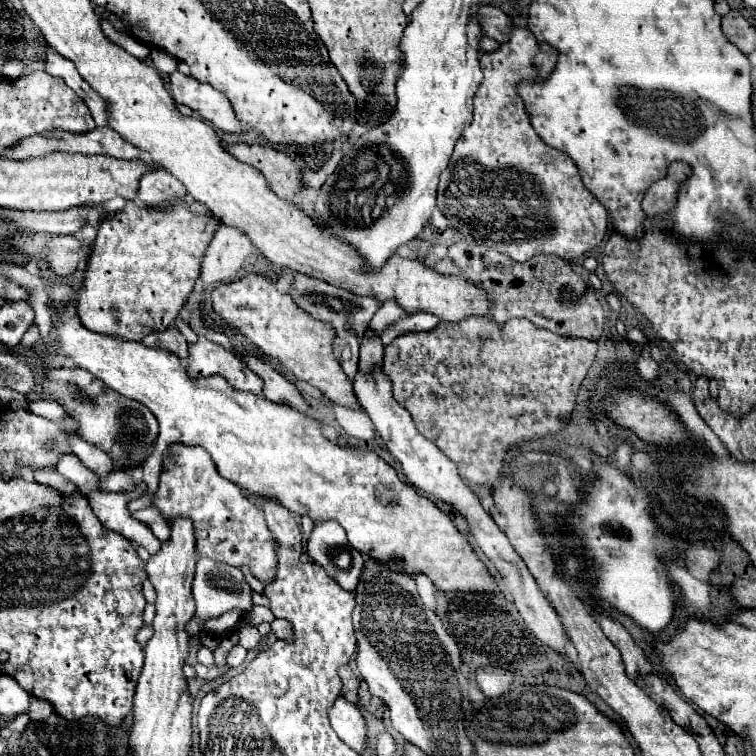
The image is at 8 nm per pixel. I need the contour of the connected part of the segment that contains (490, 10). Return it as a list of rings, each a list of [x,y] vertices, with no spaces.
[[[486,6],[480,10],[480,22],[484,26],[486,36],[494,38],[496,42],[508,42],[510,40],[510,32],[512,32],[512,18],[494,8],[494,6]]]

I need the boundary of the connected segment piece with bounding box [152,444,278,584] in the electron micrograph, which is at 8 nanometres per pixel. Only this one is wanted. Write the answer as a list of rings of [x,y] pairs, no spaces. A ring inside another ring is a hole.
[[[172,444],[164,452],[160,486],[152,496],[152,506],[160,510],[168,524],[176,518],[192,520],[198,554],[236,568],[246,566],[262,584],[276,578],[276,540],[266,526],[264,512],[242,496],[236,484],[218,474],[214,460],[204,448]]]

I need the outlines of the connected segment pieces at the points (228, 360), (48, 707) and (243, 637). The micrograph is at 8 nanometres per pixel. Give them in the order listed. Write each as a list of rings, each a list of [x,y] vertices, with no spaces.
[[[200,336],[194,344],[188,346],[188,350],[190,356],[188,356],[186,370],[190,378],[206,378],[206,376],[220,374],[228,380],[228,384],[234,390],[262,394],[262,382],[258,374],[248,370],[248,366],[240,362],[240,358],[236,358],[220,344]]]
[[[34,698],[30,700],[30,706],[28,706],[28,716],[50,716],[54,710],[52,710],[52,704],[42,700],[42,698]]]
[[[246,626],[240,630],[240,646],[252,650],[260,642],[260,632],[256,626]]]

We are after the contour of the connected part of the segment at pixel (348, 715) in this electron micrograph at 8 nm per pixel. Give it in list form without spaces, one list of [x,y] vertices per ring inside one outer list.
[[[338,696],[328,710],[328,718],[338,738],[352,746],[356,752],[362,752],[366,740],[366,718],[362,712],[344,696]]]

